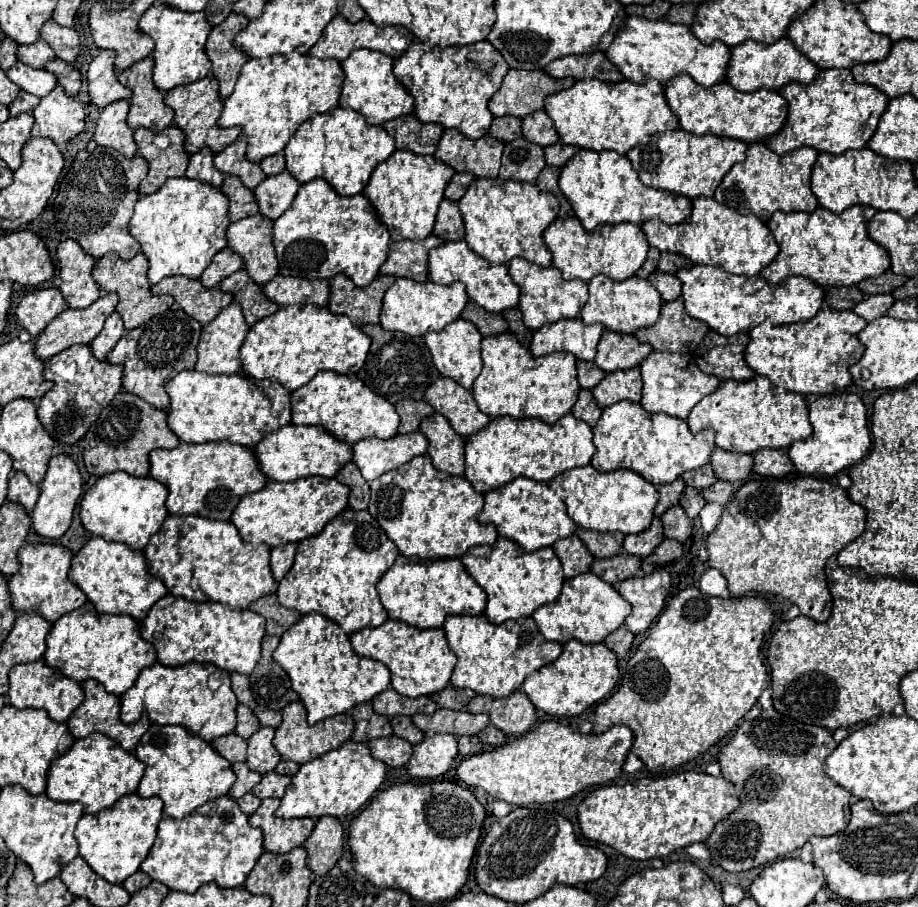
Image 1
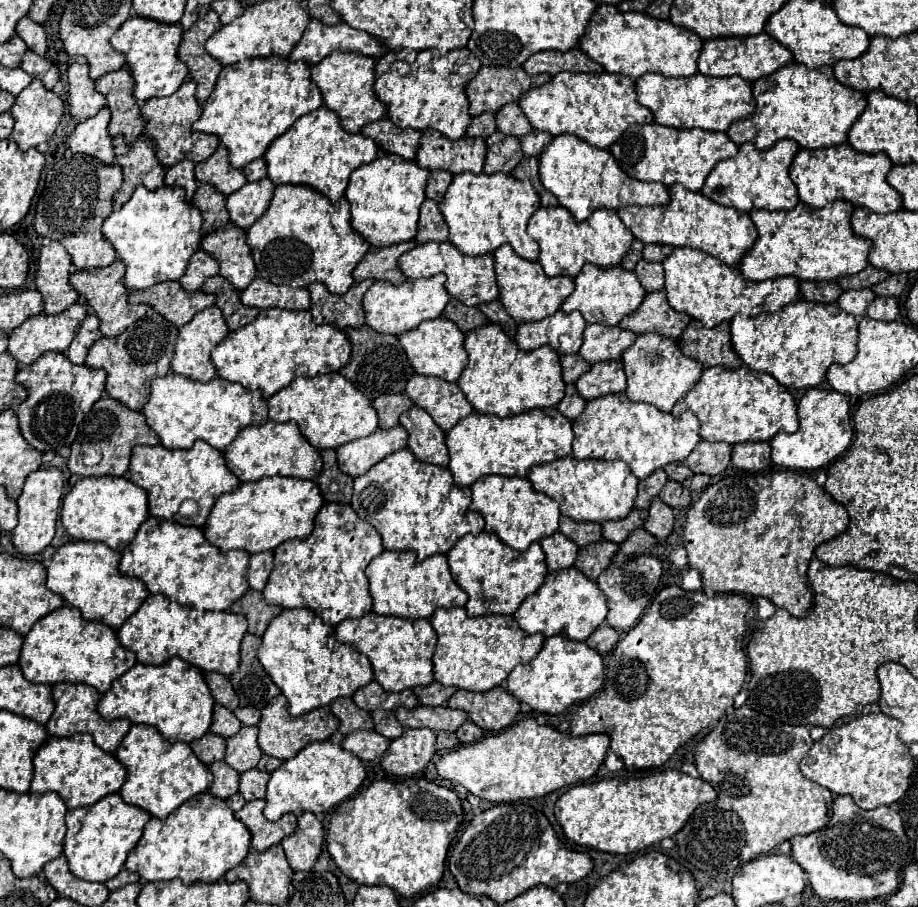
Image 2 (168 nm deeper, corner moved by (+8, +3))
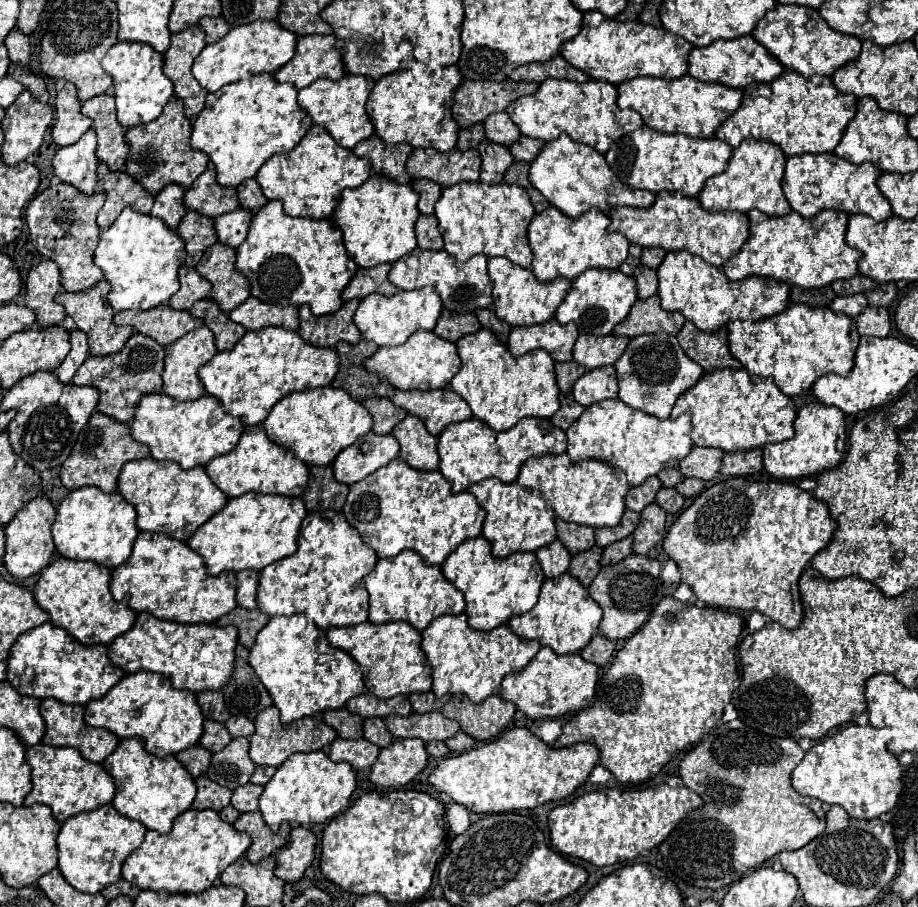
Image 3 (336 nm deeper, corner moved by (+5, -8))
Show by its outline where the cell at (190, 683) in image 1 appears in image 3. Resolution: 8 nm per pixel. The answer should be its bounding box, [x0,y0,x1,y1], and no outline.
[85,671,205,757]

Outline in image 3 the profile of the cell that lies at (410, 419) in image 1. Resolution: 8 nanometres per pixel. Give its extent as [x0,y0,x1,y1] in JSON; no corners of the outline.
[363,399,407,435]

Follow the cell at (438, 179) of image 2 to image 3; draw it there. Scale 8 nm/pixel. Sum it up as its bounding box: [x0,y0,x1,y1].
[413,179,441,215]

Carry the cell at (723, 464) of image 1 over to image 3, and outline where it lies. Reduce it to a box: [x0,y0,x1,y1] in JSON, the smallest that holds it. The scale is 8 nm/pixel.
[679,447,725,481]

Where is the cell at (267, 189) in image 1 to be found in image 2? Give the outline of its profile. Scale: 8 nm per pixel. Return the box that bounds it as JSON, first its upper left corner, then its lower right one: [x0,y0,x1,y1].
[226,178,274,230]

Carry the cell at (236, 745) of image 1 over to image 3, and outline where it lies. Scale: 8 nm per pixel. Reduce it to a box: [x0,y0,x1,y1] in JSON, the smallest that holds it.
[175,745,213,777]

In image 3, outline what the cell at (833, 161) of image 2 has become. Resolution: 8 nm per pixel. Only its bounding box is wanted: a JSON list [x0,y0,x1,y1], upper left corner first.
[781,153,893,221]

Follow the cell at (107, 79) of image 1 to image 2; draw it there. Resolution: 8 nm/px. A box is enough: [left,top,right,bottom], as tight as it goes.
[68,58,104,122]

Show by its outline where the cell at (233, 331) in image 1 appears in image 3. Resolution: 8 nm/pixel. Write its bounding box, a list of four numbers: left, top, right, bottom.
[163,325,217,401]

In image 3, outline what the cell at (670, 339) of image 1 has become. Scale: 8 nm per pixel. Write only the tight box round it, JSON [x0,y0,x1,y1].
[613,297,685,337]

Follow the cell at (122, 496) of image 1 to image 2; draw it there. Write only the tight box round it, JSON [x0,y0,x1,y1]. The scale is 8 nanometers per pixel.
[60,476,148,552]

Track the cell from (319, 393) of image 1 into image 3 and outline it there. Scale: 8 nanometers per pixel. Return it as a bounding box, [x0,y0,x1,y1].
[263,387,373,467]

